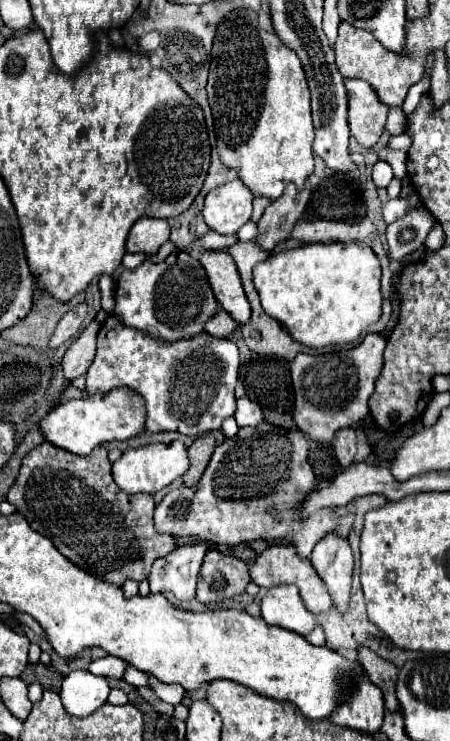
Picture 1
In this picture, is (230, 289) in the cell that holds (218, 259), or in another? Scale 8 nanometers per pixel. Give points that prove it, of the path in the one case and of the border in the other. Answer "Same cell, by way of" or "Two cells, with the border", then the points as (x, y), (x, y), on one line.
Same cell, by way of (223, 273)

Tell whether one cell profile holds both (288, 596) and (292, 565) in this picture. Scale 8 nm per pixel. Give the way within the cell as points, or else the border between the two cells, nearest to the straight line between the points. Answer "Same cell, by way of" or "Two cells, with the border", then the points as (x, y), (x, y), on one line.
Two cells, with the border (269, 590), (273, 587), (294, 585), (299, 590), (301, 599), (303, 600), (305, 607), (311, 613), (313, 613), (313, 615), (317, 616)

